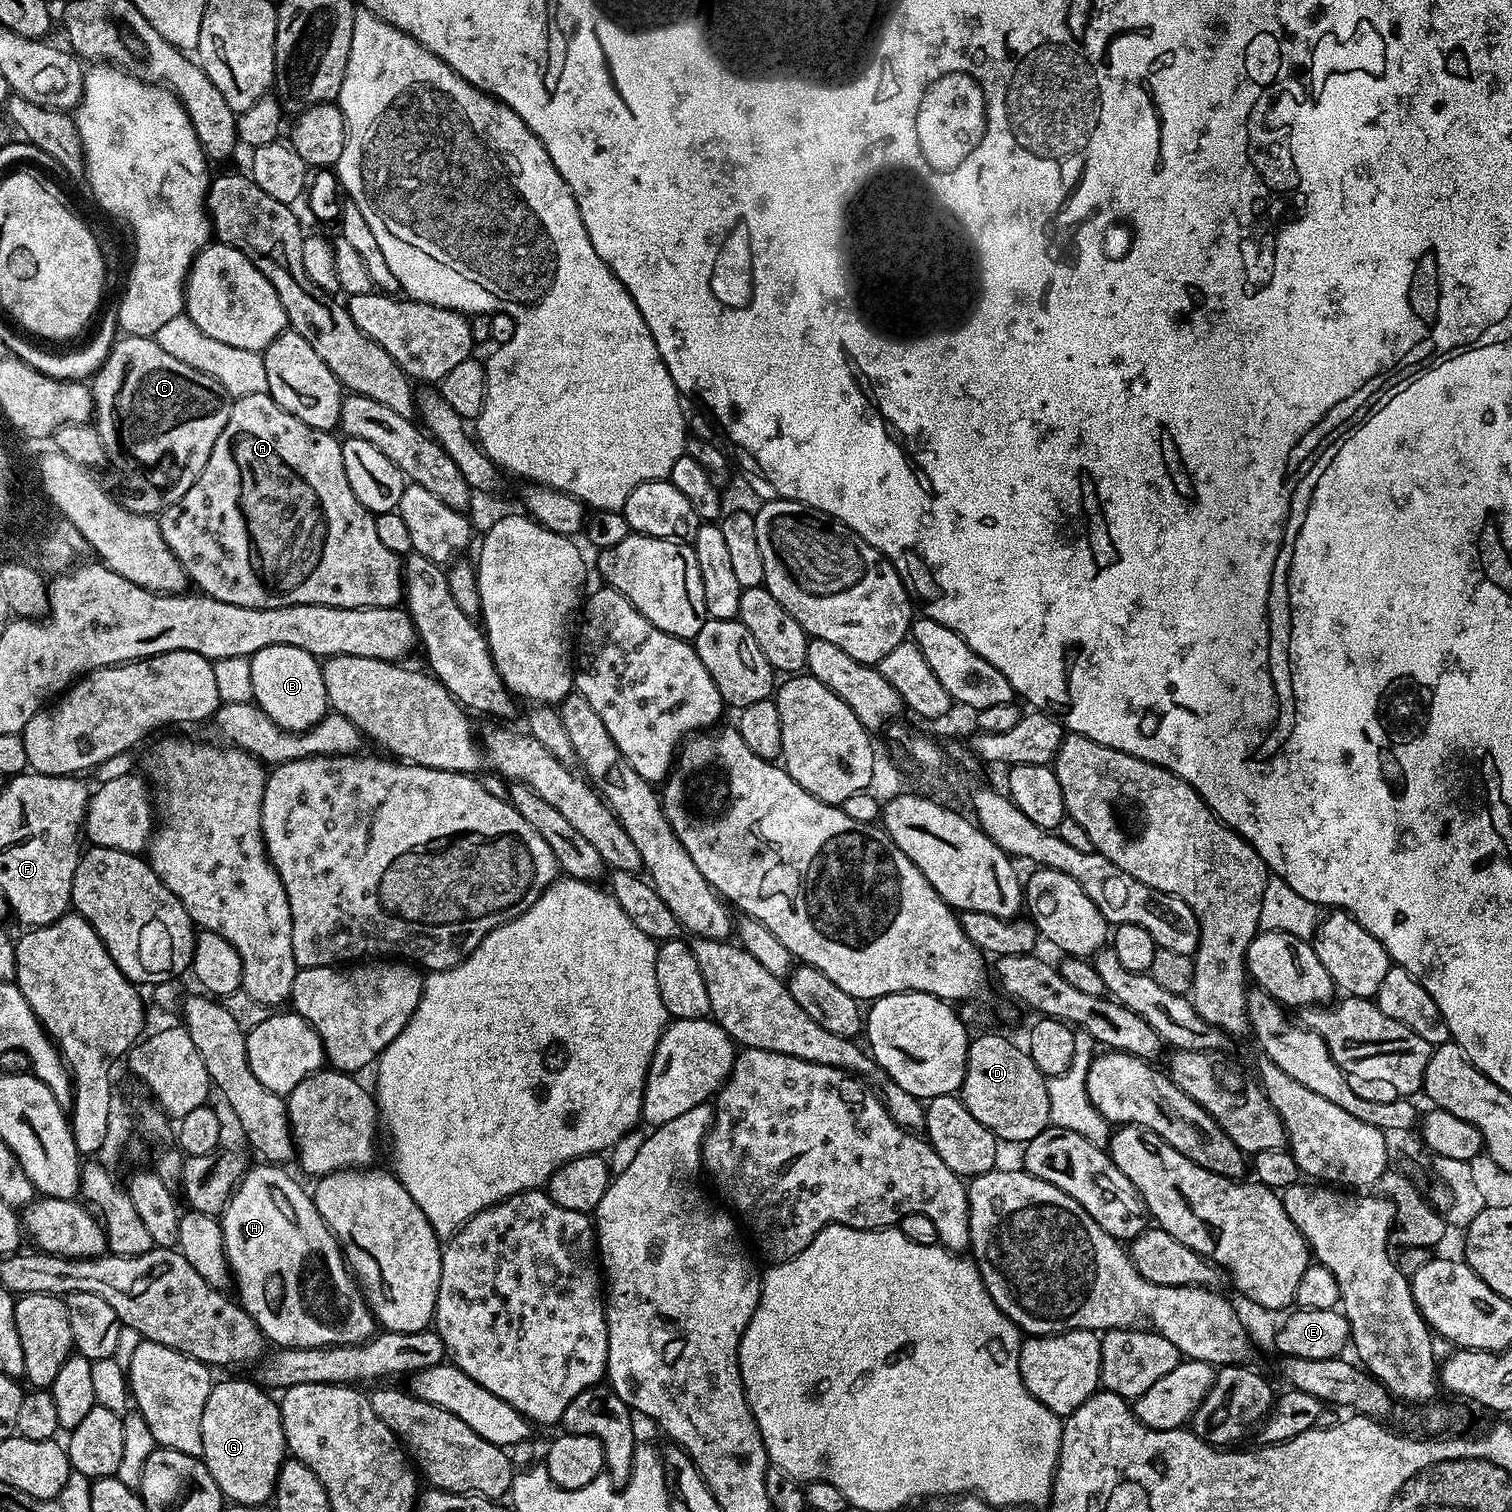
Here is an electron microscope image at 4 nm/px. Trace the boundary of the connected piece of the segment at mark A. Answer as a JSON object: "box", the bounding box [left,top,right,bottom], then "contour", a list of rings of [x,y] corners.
{"box":[158,392,404,608],"contour":[[[267,392],[262,394],[246,394],[232,400],[230,418],[226,426],[222,426],[222,434],[218,434],[218,442],[214,442],[214,450],[210,450],[210,458],[206,458],[206,466],[202,466],[202,474],[182,494],[178,502],[159,513],[158,523],[162,530],[162,538],[166,546],[178,558],[182,570],[193,585],[197,584],[203,595],[214,598],[218,602],[230,602],[234,606],[250,606],[251,608],[277,608],[278,606],[294,606],[295,604],[317,604],[318,606],[334,606],[335,608],[395,608],[404,599],[404,569],[401,557],[395,556],[378,539],[374,531],[375,515],[365,510],[362,502],[354,498],[354,490],[350,490],[350,482],[346,482],[346,466],[342,466],[342,443],[335,440],[332,432],[323,432],[314,426],[306,426],[294,414],[282,410],[272,401]]]}

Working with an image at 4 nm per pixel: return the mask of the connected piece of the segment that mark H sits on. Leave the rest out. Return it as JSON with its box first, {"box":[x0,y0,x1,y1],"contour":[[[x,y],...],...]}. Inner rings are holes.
{"box":[219,1162,378,1348],"contour":[[[260,1162],[260,1165],[249,1167],[244,1174],[244,1179],[240,1181],[236,1192],[228,1200],[222,1215],[219,1217],[220,1232],[224,1236],[224,1252],[228,1255],[228,1266],[231,1279],[234,1281],[234,1288],[240,1291],[238,1295],[239,1303],[254,1318],[254,1322],[260,1327],[264,1334],[265,1341],[281,1348],[313,1348],[314,1346],[334,1346],[335,1344],[360,1344],[368,1340],[377,1331],[378,1325],[375,1316],[368,1303],[364,1300],[364,1294],[360,1290],[359,1283],[352,1275],[348,1261],[344,1258],[344,1252],[340,1248],[340,1243],[336,1241],[335,1234],[326,1226],[324,1219],[318,1214],[314,1206],[309,1189],[303,1188],[294,1177],[288,1173],[289,1169],[284,1166],[277,1166],[271,1162]]]}

